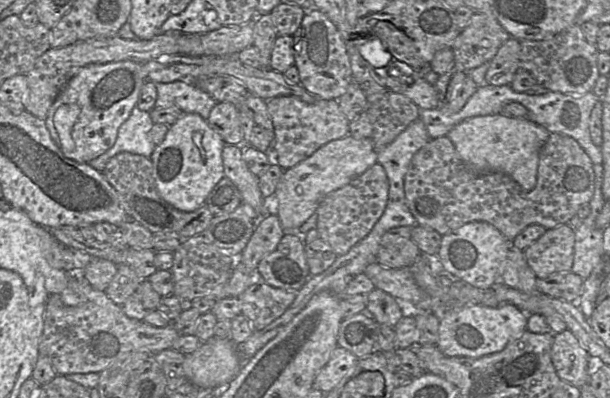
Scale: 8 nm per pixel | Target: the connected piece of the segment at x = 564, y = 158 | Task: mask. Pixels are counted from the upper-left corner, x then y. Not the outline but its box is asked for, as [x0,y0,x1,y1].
[404,133,594,242]

